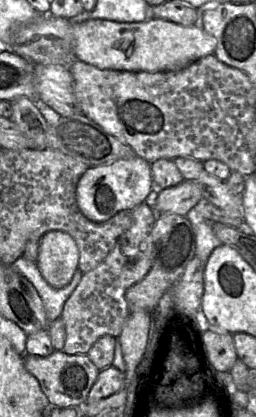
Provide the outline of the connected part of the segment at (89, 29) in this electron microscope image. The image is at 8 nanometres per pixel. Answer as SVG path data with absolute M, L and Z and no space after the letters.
M105 19L72 20L77 60L99 69L131 72L181 70L194 61L213 55L216 39L199 24L183 26L164 19L121 23Z

